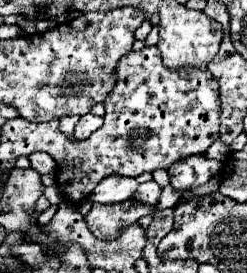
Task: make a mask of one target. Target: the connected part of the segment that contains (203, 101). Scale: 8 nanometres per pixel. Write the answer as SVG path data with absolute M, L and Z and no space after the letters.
M153 45L153 47L143 47L139 51L129 51L127 55L123 55L115 67L115 75L117 75L117 83L113 91L107 95L107 99L103 101L105 105L103 127L93 131L93 135L85 141L73 139L73 145L61 151L61 157L57 163L57 187L61 191L61 197L69 203L79 203L87 199L93 187L105 175L117 173L117 175L137 177L145 171L151 173L155 169L169 169L179 159L205 153L209 145L219 137L219 111L221 111L219 87L207 69L169 71L167 67L163 67L161 53Z

